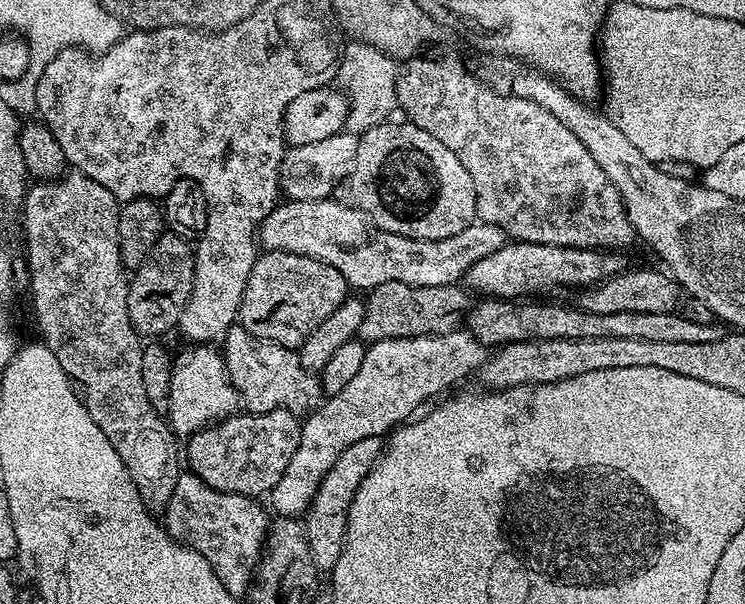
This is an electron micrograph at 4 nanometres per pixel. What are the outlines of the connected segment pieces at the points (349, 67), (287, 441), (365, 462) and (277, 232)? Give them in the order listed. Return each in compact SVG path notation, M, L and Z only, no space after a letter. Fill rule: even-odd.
M349 41L342 50L335 85L346 93L349 100L349 118L345 131L355 136L364 135L372 128L385 123L397 109L397 61L377 47L360 41Z
M277 408L272 412L258 412L255 414L233 414L226 420L210 424L193 436L187 437L188 456L186 452L187 467L206 486L219 492L242 494L253 498L260 498L271 493L274 486L284 477L286 466L290 466L290 458L294 458L294 450L298 450L300 441L301 421Z
M381 437L364 438L362 442L356 442L340 455L338 462L320 483L316 497L312 500L312 506L306 513L306 535L317 569L330 570L338 562L344 549L344 536L348 532L348 515L355 500L356 491L368 475L376 469L381 455Z
M336 198L319 200L318 202L287 202L277 203L269 216L260 223L258 229L258 244L265 253L283 254L285 256L309 256L314 260L321 260L324 264L334 266L342 278L353 288L371 290L380 288L386 282L402 282L411 288L434 288L463 281L468 271L479 260L491 256L505 247L506 237L497 228L490 227L483 222L472 224L462 234L445 240L411 240L405 236L395 236L389 232L382 232L373 226L355 207L347 203L339 204Z

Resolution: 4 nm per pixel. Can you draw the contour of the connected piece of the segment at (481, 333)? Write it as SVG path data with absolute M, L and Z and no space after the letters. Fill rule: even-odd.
M484 298L468 313L466 331L479 344L485 346L503 346L506 344L522 344L527 340L594 340L596 338L634 338L638 342L718 342L726 335L725 329L719 323L703 325L692 322L679 311L670 314L590 314L582 312L577 307L562 308L544 302L507 302Z

